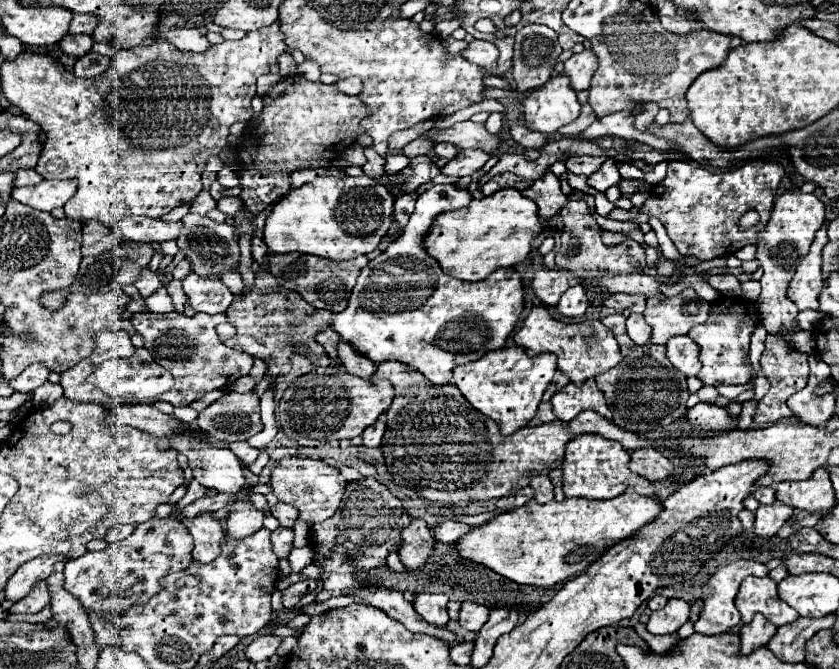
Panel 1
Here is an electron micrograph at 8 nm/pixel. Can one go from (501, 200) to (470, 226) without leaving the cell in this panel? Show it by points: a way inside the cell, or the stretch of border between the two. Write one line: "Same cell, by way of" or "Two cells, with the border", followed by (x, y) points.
Same cell, by way of (489, 218)

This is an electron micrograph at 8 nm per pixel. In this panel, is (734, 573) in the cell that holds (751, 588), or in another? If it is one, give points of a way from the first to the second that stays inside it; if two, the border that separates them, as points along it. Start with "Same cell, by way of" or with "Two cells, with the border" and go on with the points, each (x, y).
Two cells, with the border (742, 623), (740, 612), (735, 604), (735, 598), (743, 580), (749, 576), (765, 577), (769, 575)

